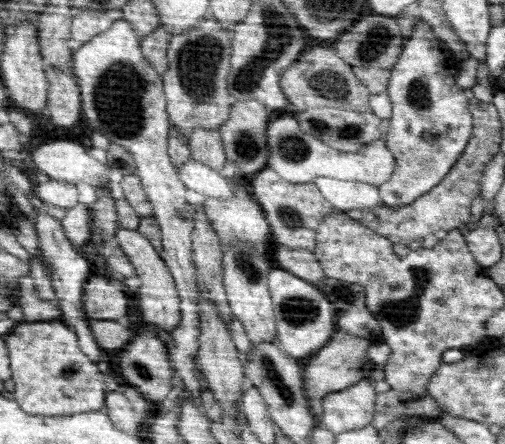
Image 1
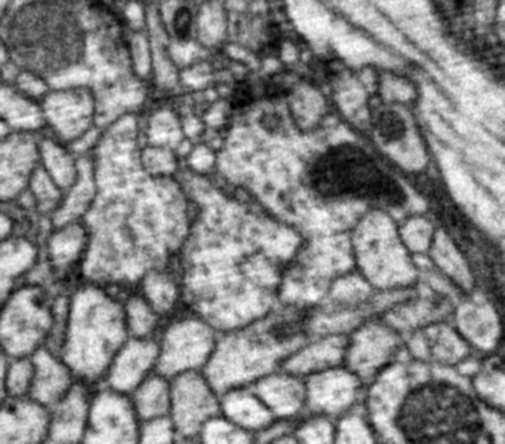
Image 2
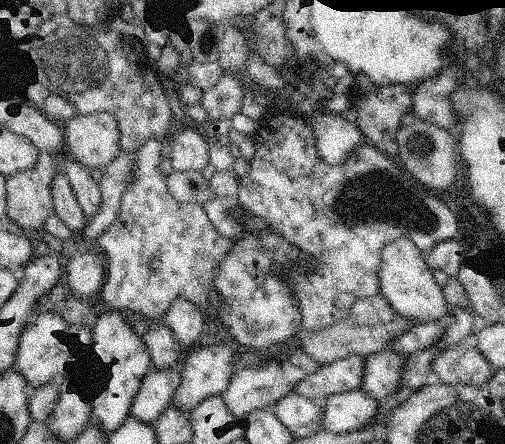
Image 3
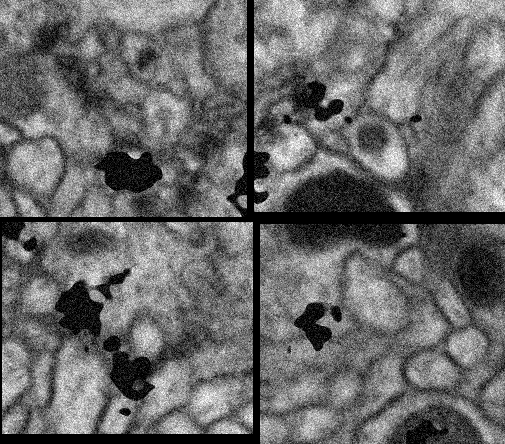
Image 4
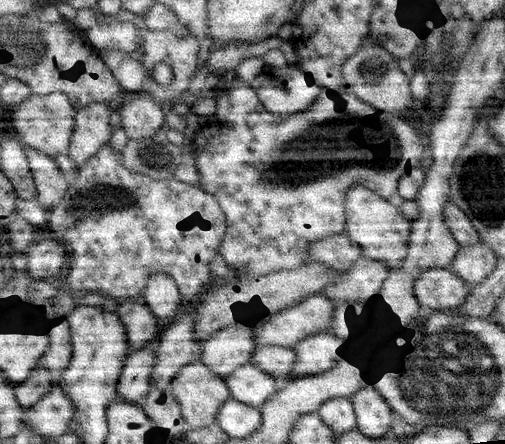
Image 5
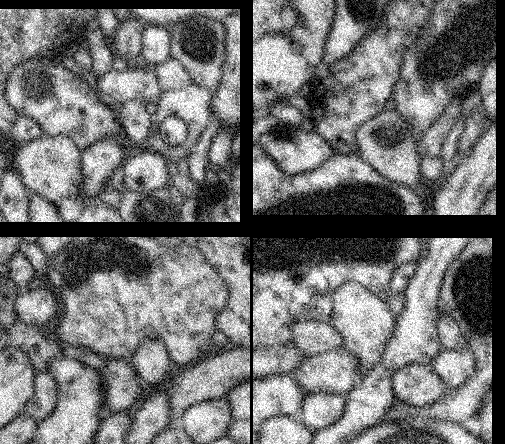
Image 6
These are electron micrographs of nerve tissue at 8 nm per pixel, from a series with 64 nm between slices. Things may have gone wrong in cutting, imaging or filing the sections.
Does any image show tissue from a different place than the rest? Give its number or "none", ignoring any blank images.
1

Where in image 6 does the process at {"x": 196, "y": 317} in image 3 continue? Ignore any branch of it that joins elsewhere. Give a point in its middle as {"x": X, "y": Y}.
{"x": 152, "y": 363}

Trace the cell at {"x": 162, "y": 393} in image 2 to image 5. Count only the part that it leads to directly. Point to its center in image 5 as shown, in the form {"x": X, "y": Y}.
{"x": 165, "y": 411}

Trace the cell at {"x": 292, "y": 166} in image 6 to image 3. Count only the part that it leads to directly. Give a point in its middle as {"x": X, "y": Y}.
{"x": 336, "y": 137}

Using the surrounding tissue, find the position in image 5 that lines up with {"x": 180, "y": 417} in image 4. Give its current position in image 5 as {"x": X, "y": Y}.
{"x": 202, "y": 366}

